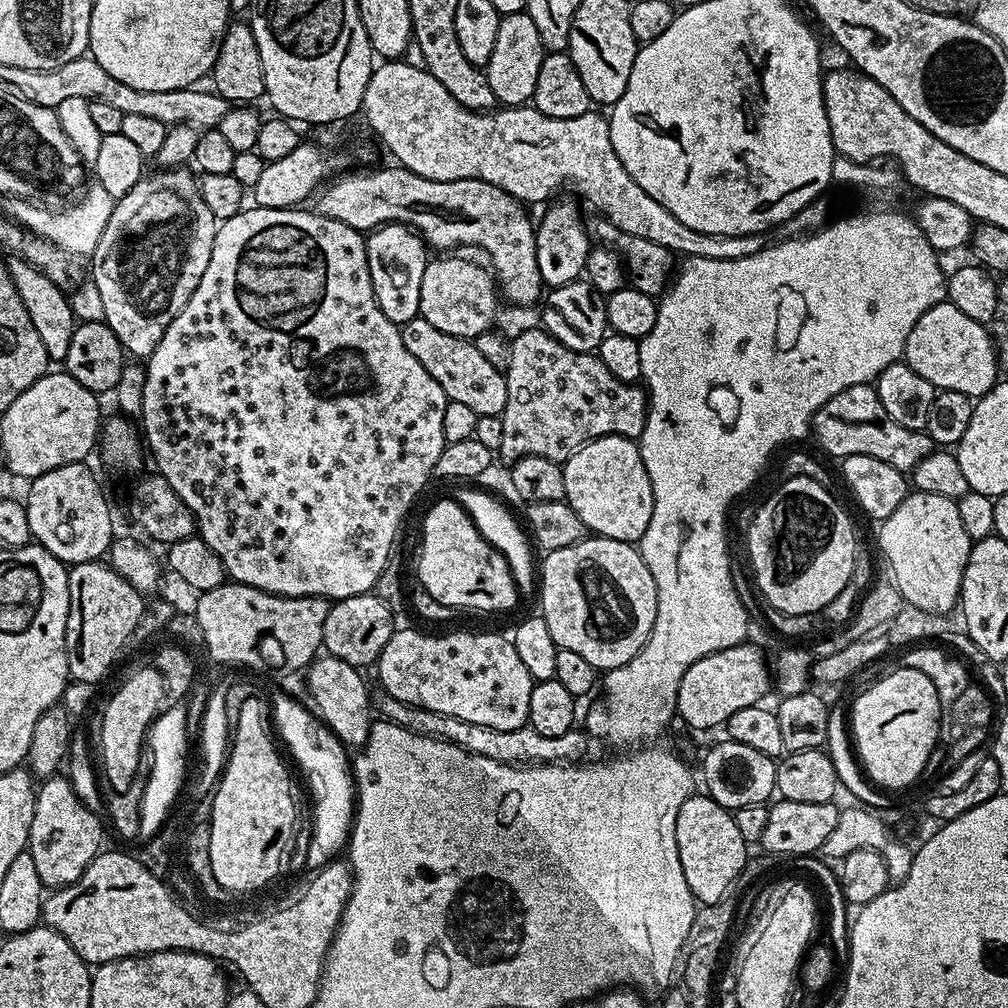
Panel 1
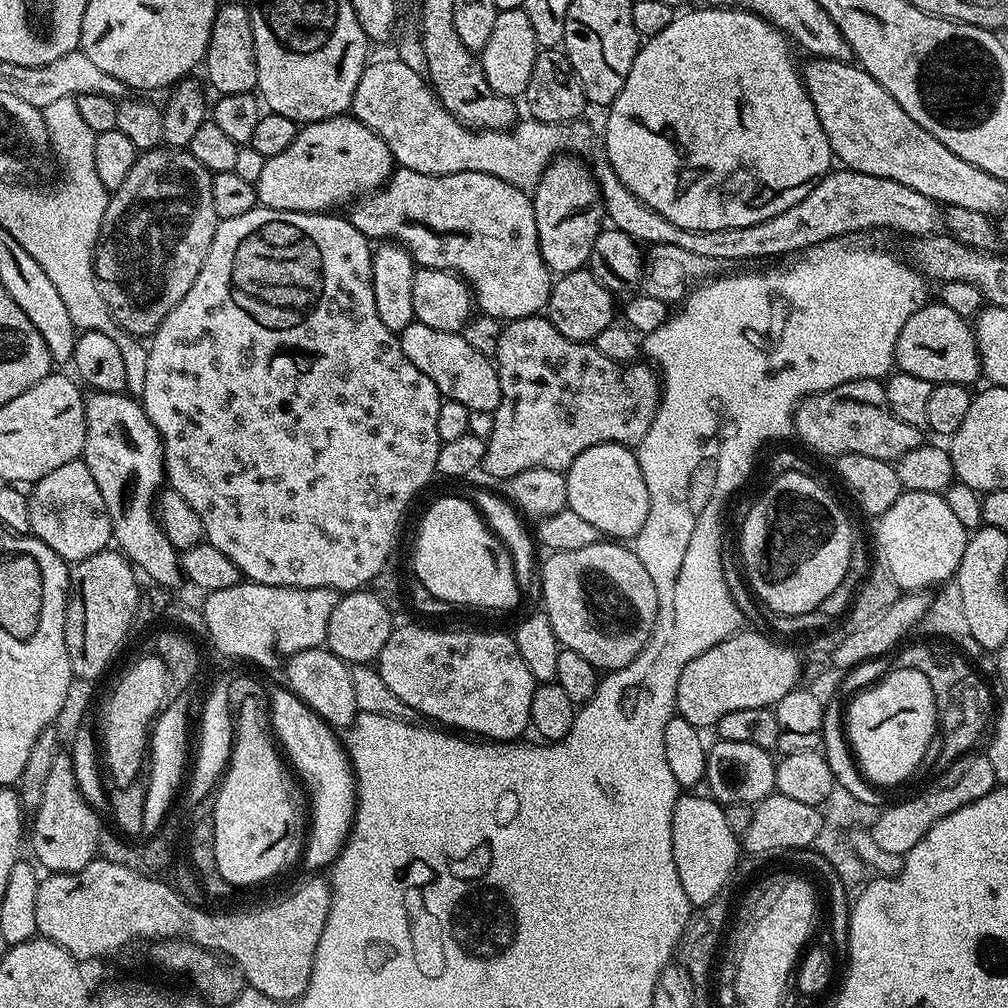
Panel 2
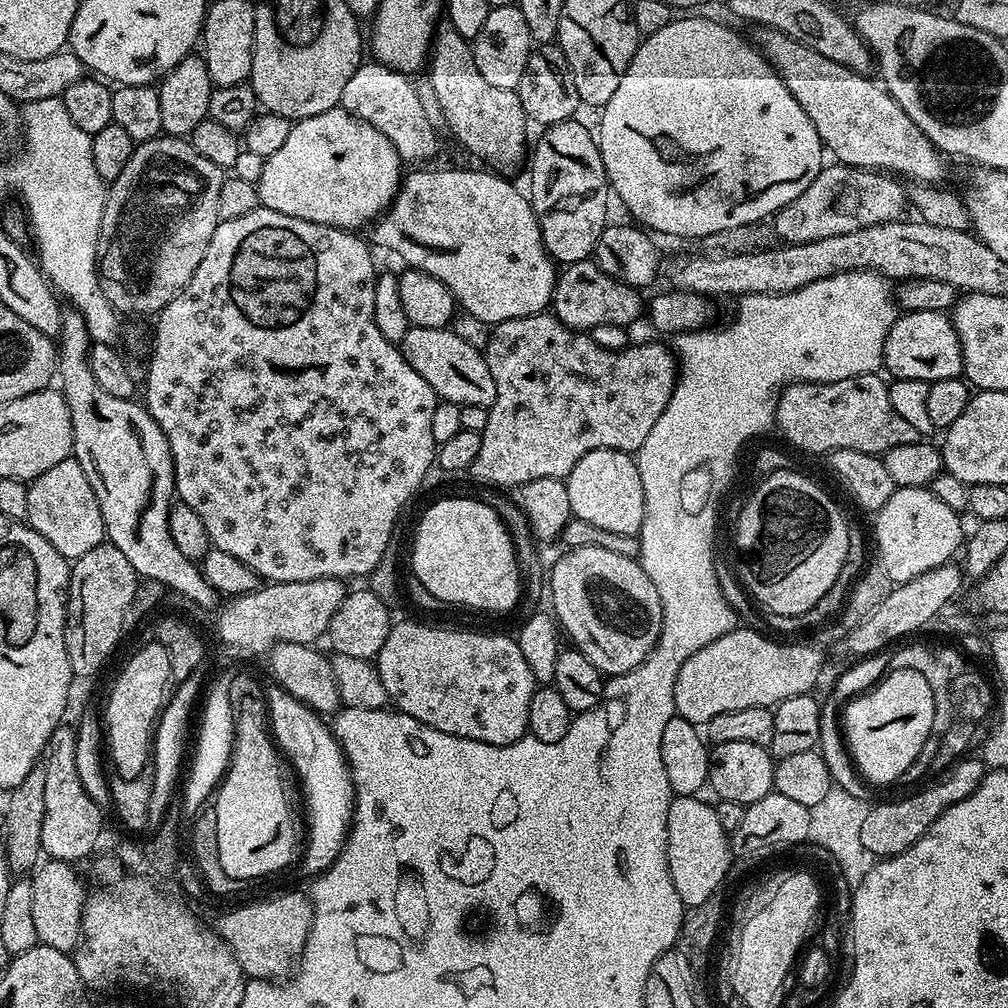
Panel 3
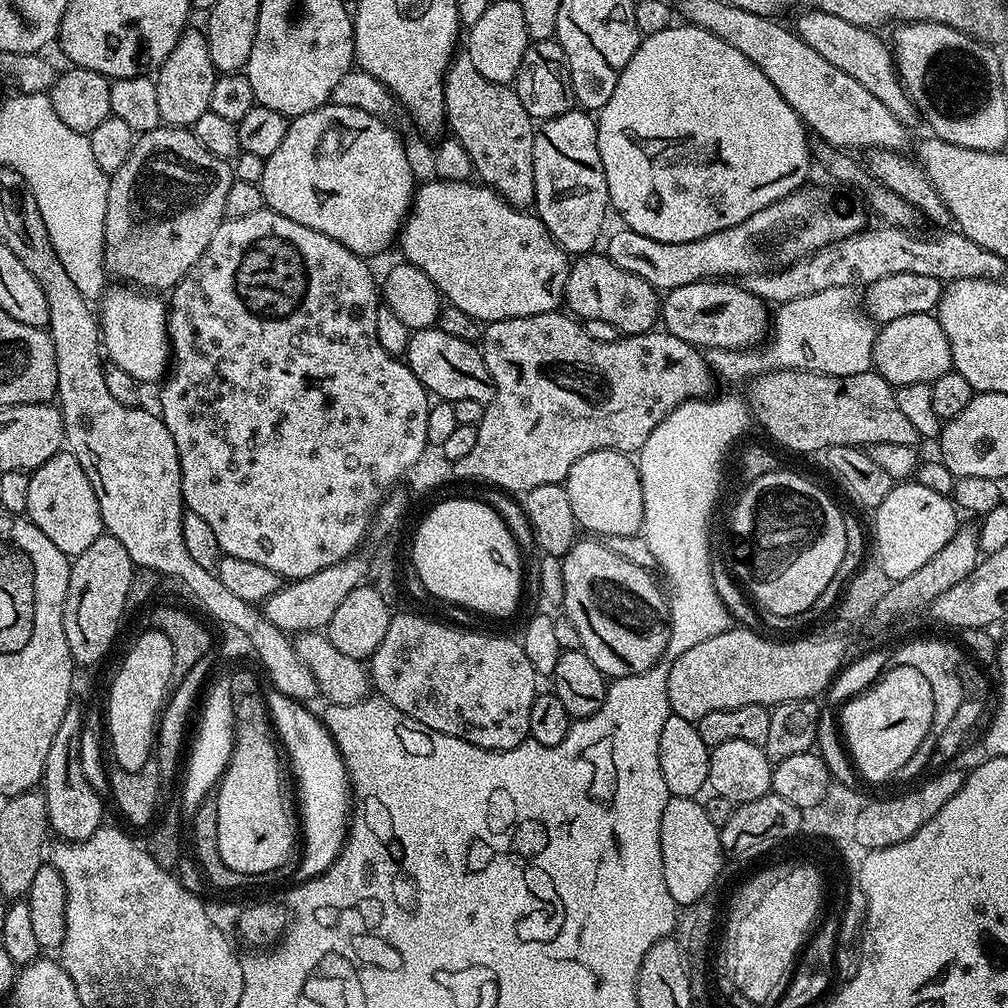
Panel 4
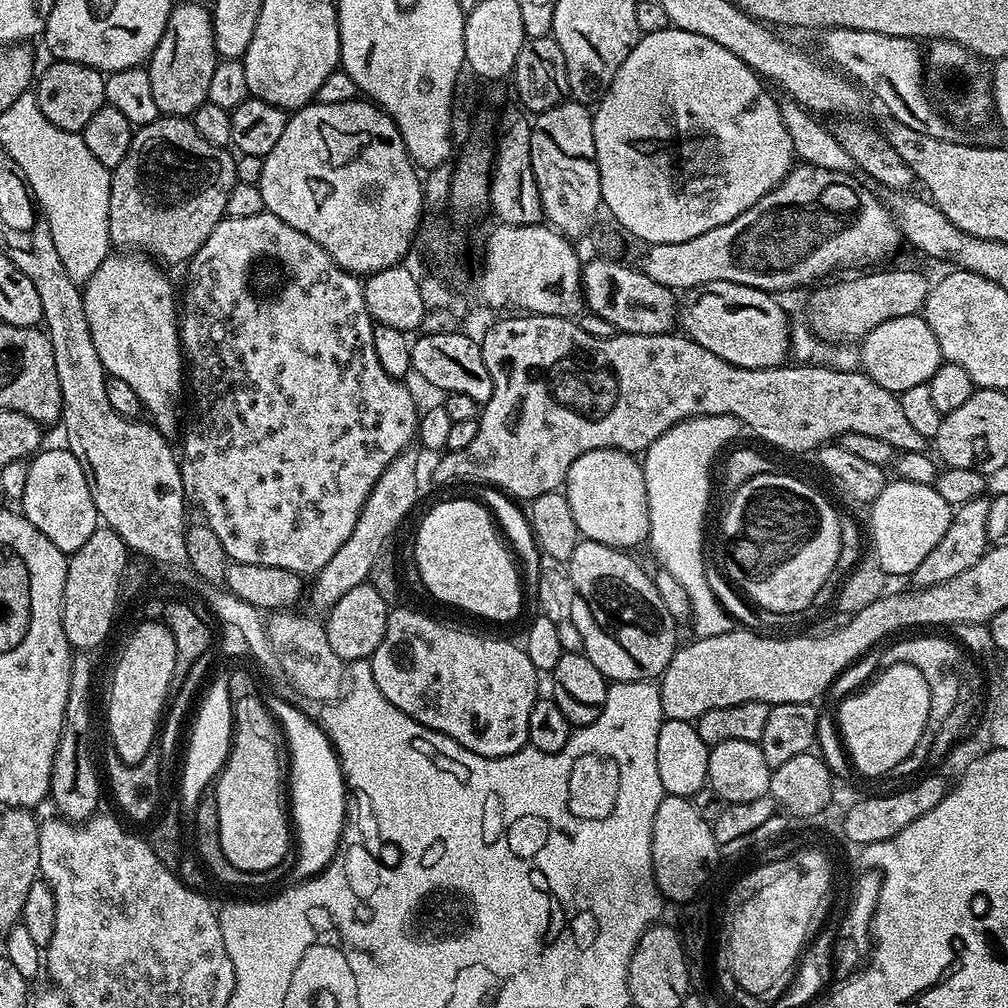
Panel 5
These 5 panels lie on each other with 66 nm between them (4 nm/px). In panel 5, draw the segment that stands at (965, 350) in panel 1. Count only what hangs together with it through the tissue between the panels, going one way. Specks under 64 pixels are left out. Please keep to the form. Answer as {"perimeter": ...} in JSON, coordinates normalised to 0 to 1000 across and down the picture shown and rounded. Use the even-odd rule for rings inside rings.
{"perimeter":[[[916,313],[899,315],[883,315],[883,319],[875,319],[875,323],[867,323],[863,331],[852,338],[852,364],[871,383],[890,391],[903,387],[903,383],[915,383],[931,367],[935,354],[931,347],[931,335],[927,335],[927,327],[917,318]]]}

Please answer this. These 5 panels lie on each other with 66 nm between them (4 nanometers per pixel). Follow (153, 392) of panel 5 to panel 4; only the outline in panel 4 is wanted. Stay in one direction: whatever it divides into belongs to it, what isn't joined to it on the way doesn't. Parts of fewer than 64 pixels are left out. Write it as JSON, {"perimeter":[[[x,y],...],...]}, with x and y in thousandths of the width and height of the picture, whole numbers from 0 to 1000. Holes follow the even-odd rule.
{"perimeter":[[[134,284],[111,285],[104,289],[97,302],[101,345],[106,356],[121,363],[121,367],[125,367],[125,371],[140,382],[146,383],[150,377],[162,378],[169,365],[167,306],[164,299],[162,302],[155,295],[158,293]]]}

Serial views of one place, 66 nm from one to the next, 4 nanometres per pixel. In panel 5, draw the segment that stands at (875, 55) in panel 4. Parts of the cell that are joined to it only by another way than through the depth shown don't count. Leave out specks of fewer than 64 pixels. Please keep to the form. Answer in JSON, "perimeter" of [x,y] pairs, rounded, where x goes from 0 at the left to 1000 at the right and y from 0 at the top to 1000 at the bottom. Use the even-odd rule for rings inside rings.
{"perimeter":[[[823,28],[816,33],[817,50],[826,64],[850,84],[862,87],[877,102],[884,118],[936,139],[945,138],[945,124],[931,110],[919,94],[917,82],[918,57],[911,49],[910,41],[894,36],[876,36],[859,30]]]}

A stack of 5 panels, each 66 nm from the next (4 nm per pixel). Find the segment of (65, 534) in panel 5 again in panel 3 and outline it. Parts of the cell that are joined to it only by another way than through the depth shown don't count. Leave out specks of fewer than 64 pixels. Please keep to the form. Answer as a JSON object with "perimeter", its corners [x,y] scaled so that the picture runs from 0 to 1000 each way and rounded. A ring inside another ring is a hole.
{"perimeter":[[[73,454],[58,458],[58,462],[50,462],[46,470],[28,480],[28,493],[30,494],[30,506],[28,507],[27,519],[32,521],[33,526],[42,530],[58,550],[62,550],[68,557],[74,558],[85,546],[93,546],[93,542],[104,539],[105,529],[103,527],[103,515],[101,506],[97,502],[97,494],[85,475],[85,469],[81,462]]]}

